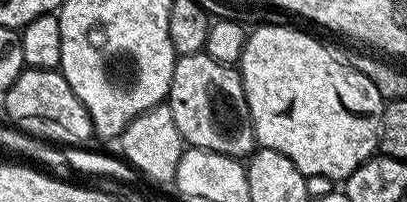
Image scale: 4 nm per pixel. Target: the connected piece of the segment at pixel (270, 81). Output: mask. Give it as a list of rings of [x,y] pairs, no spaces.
[[[266,23],[250,32],[245,39],[243,55],[239,62],[239,72],[243,91],[247,95],[247,107],[253,117],[253,130],[257,144],[262,149],[279,151],[287,155],[304,177],[327,175],[335,183],[345,178],[378,152],[378,137],[381,129],[381,116],[386,100],[375,91],[375,83],[356,73],[352,64],[333,57],[325,45],[320,45],[309,33],[292,29],[292,24],[275,25]]]

